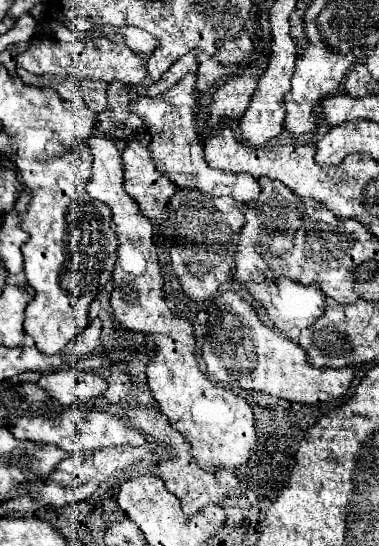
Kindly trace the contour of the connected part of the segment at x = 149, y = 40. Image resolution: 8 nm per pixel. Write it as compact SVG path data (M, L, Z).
M126 28L122 30L122 34L124 34L124 44L128 44L130 50L134 50L140 56L150 56L158 46L150 34L138 28Z

